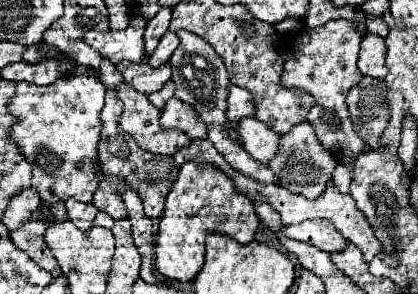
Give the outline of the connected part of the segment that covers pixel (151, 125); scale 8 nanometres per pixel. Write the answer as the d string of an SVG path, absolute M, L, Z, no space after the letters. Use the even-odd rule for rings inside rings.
M126 82L120 84L116 92L124 102L120 126L132 134L142 150L172 156L180 146L190 144L190 138L186 138L180 130L162 130L160 110L148 100L148 96L140 94L132 86L126 86Z

